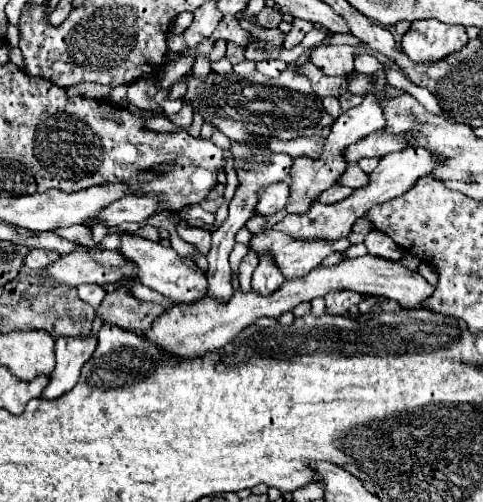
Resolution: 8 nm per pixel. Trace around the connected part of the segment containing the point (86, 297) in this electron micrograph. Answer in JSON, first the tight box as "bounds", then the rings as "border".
{"bounds":[79,283,105,307],"border":[[[91,283],[91,285],[81,285],[79,289],[79,297],[85,301],[85,303],[89,303],[91,307],[99,307],[99,303],[103,301],[103,297],[105,297],[105,291],[103,291],[103,287],[101,285],[95,285],[95,283]]]}

